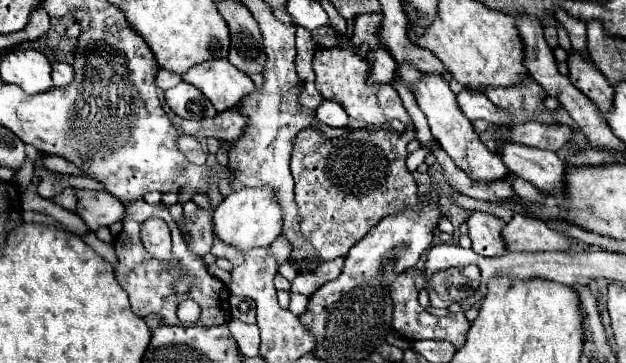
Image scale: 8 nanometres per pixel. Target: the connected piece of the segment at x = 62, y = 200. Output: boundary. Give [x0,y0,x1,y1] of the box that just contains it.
[52,187,78,213]

